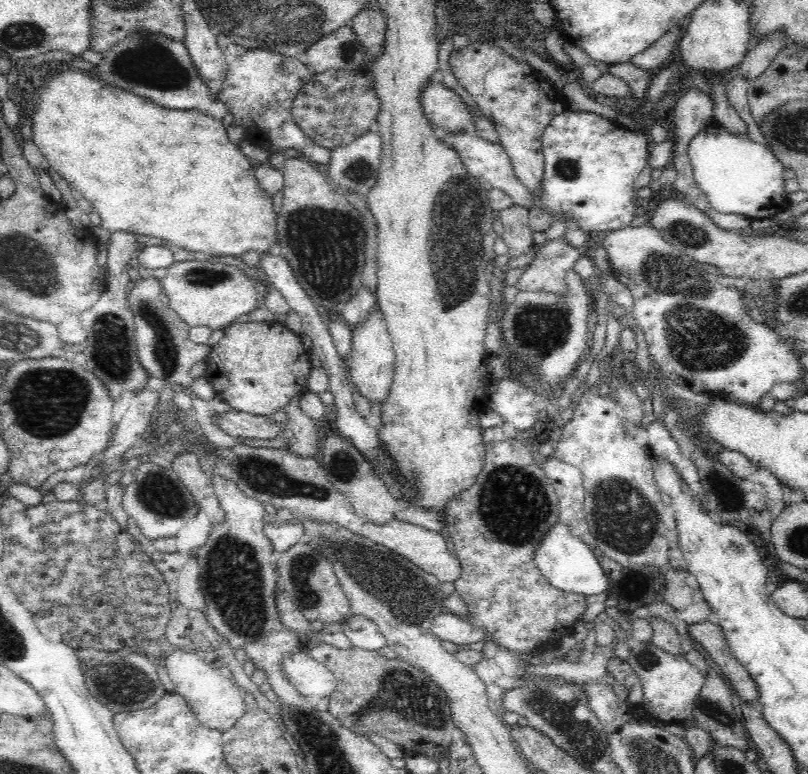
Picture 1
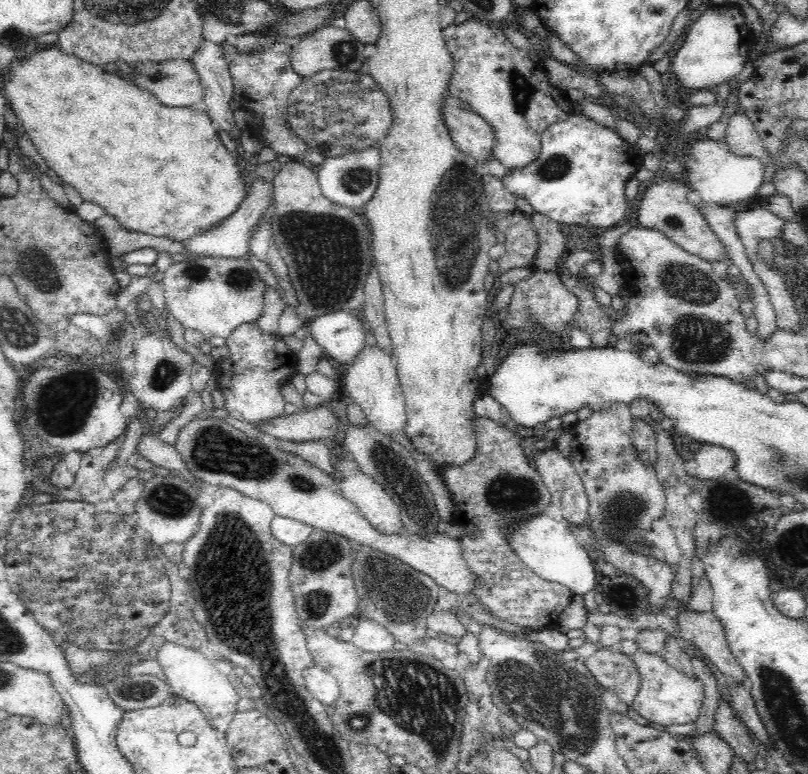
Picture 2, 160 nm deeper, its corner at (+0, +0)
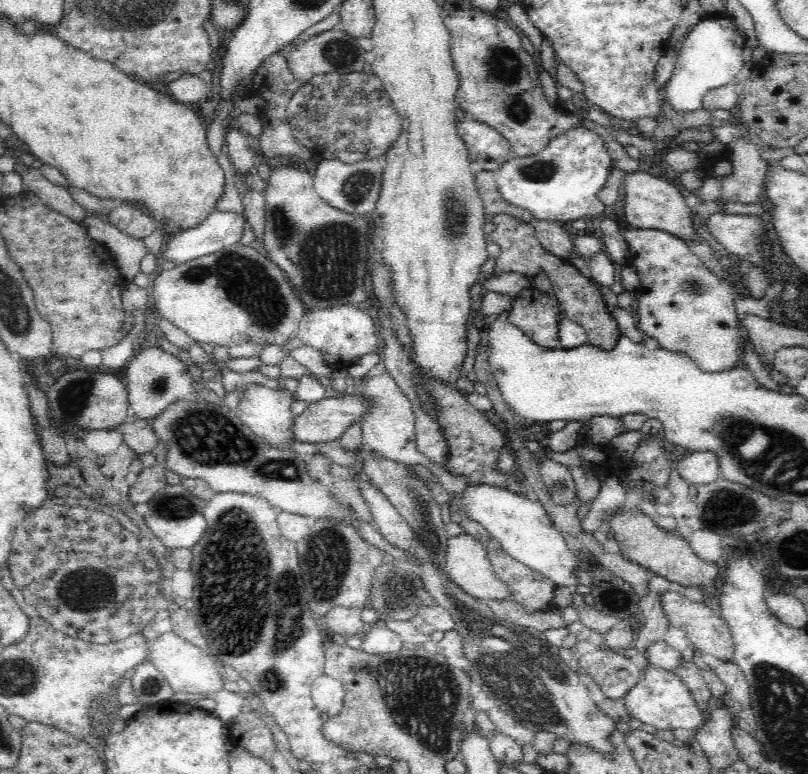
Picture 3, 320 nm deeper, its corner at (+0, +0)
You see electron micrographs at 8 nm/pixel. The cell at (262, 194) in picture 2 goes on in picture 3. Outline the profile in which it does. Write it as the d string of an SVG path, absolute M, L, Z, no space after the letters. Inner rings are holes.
M214 210L198 226L182 229L167 237L165 250L161 251L160 257L164 258L165 262L172 261L179 265L213 254L219 249L237 244L242 236L242 228L244 219L240 214Z

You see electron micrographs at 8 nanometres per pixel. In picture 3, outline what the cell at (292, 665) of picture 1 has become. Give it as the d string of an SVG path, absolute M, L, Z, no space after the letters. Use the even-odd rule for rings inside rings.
M324 674L313 680L311 697L320 712L334 718L343 709L345 690L338 679Z

